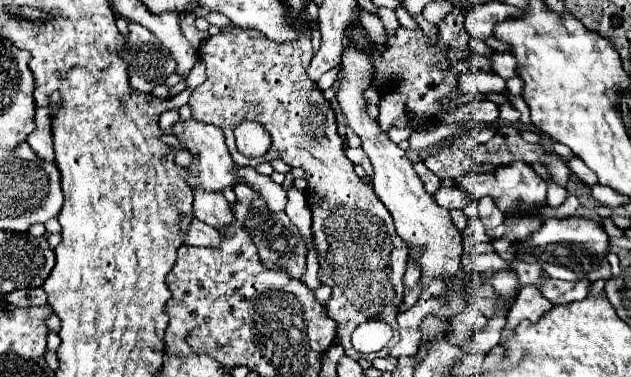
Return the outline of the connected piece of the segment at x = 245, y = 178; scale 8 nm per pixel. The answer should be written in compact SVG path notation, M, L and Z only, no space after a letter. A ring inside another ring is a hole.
M238 168L238 176L240 176L240 182L246 182L248 186L252 186L256 192L262 194L262 198L266 200L268 208L278 214L278 212L284 212L284 206L286 206L286 192L282 186L274 184L270 180L270 176L262 176L258 174L254 168Z

